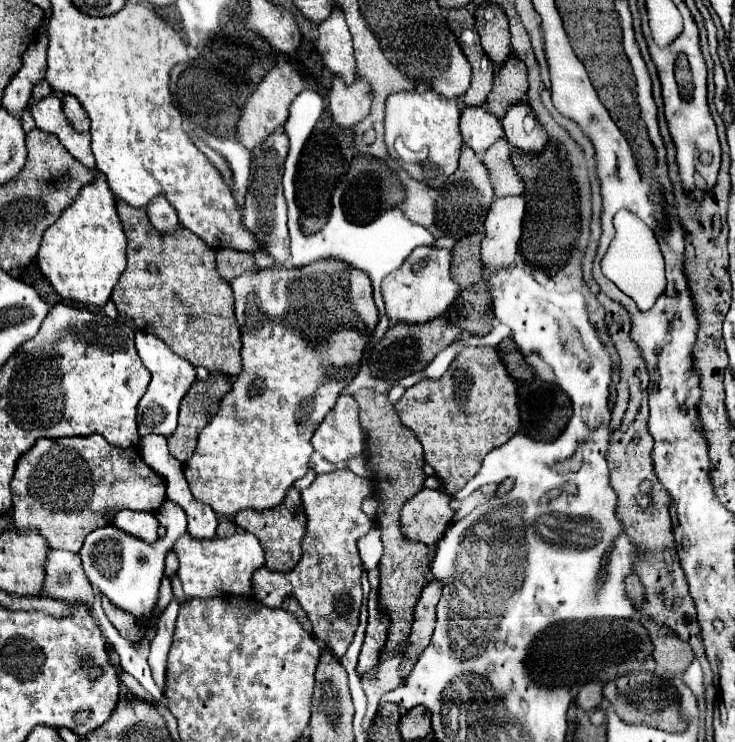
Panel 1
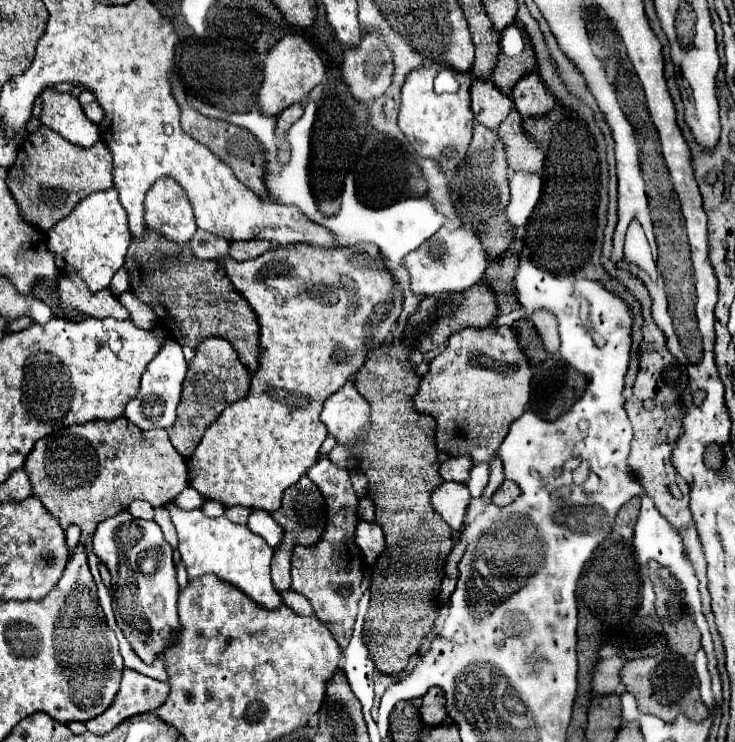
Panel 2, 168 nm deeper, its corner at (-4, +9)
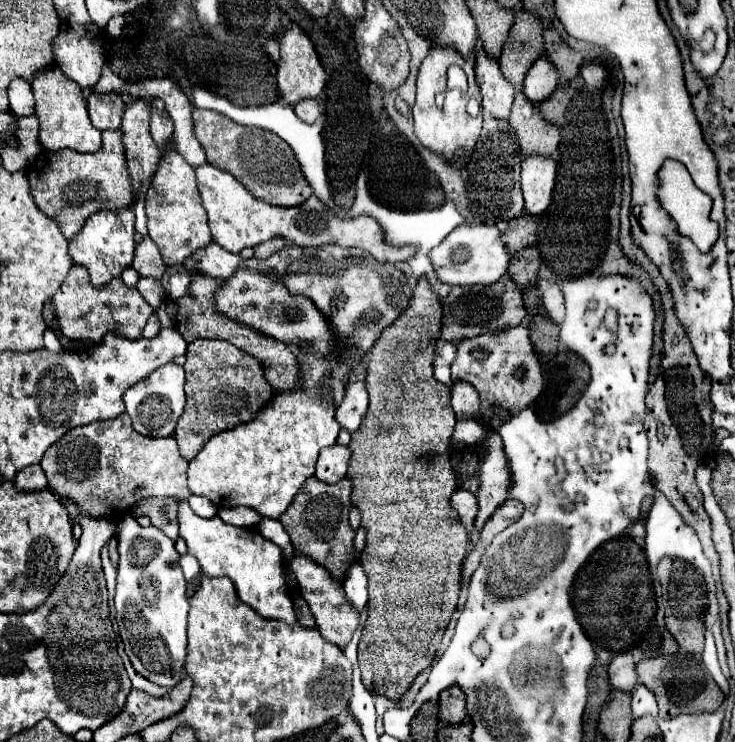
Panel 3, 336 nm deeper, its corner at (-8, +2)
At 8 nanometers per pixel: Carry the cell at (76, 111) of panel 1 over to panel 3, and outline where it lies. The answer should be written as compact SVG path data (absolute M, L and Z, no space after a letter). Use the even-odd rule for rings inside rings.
M102 93L102 95L90 95L88 97L88 113L90 121L96 129L118 129L124 115L124 101L116 93Z

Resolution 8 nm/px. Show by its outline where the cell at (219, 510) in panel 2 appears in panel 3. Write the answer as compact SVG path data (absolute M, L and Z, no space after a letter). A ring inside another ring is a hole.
M230 507L230 509L220 509L218 511L218 517L224 519L226 523L230 525L236 525L236 527L250 527L250 525L258 525L262 515L254 509L248 509L248 507Z

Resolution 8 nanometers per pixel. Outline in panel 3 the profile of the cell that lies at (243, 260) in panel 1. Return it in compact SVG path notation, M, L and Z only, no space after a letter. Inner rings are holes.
M282 237L268 239L268 241L260 243L258 247L254 247L254 257L256 257L256 259L268 259L272 253L280 251L284 245L286 245L286 239L282 239Z

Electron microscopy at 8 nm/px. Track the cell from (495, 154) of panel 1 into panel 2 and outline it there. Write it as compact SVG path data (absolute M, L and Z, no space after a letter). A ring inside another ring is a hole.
M512 110L498 128L498 136L506 150L508 168L514 172L538 174L544 164L544 152L538 144L530 142L522 130L522 118Z

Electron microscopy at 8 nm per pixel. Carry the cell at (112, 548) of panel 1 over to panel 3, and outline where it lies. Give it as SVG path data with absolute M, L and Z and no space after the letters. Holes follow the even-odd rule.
M126 515L118 521L116 535L120 535L120 563L116 579L116 619L124 651L132 667L144 679L174 687L180 683L186 661L186 579L178 565L178 551L156 527L140 527L134 517Z

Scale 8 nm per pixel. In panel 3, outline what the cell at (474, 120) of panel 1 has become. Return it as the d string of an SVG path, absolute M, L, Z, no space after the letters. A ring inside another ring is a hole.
M480 49L480 55L476 57L476 81L484 99L482 107L498 119L508 119L516 89L504 79L498 59L490 57L484 49Z

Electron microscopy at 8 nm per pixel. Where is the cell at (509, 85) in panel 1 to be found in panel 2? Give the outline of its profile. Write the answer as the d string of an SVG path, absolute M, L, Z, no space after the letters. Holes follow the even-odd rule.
M526 40L526 48L520 56L506 56L506 54L500 54L498 58L498 66L492 74L492 82L494 86L504 92L504 94L510 94L510 90L514 88L514 84L528 72L532 72L536 68L536 56L534 56L534 50L532 50L532 44Z

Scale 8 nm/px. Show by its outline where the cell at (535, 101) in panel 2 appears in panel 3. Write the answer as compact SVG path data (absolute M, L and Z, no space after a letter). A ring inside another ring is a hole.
M542 55L526 73L524 93L532 103L540 103L548 99L556 87L558 87L558 71L550 63L550 59Z

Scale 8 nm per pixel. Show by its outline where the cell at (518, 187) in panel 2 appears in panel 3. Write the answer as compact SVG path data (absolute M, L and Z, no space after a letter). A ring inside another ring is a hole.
M530 155L522 161L522 191L526 211L530 215L542 213L552 199L556 183L556 161L544 155Z

